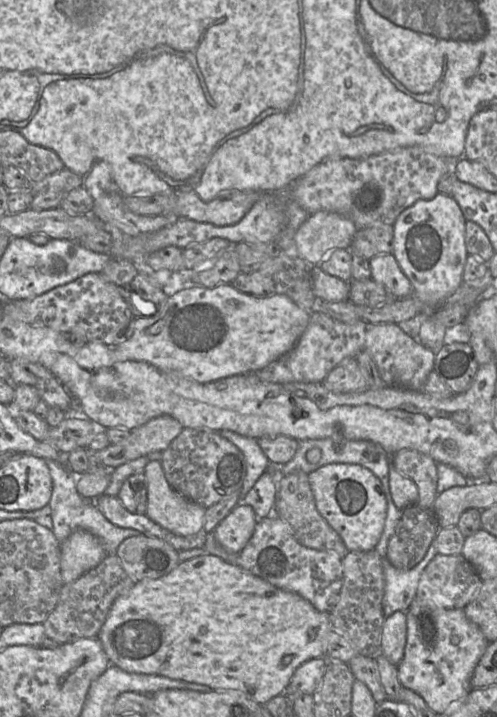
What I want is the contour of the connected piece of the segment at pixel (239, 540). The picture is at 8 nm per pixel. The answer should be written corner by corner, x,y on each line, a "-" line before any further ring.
240,502
215,527
213,536
227,552
238,555
251,539
258,520
253,508

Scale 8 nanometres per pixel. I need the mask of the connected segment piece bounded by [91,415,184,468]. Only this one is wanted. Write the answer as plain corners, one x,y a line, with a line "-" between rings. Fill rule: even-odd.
169,415
158,416
130,430
124,442
109,445
91,454
106,467
117,468
151,452
165,451
183,428
178,420

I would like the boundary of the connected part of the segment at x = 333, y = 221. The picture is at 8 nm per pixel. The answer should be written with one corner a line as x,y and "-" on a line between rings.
318,211
300,225
294,236
294,253
312,266
319,265
335,249
348,249
358,231
355,223
340,214

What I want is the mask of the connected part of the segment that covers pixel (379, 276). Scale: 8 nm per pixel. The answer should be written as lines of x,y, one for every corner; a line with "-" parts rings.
392,253
378,254
369,262
371,279
384,286
393,298
403,299
413,295
413,286

